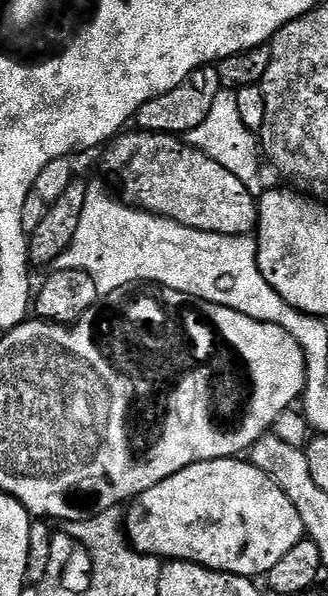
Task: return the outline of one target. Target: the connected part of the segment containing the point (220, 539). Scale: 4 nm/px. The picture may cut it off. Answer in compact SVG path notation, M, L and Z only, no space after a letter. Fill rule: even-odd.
M225 457L195 463L166 477L166 481L158 481L158 485L154 485L152 489L147 489L146 492L136 496L131 500L129 507L132 508L127 508L126 511L126 534L131 547L142 555L154 555L161 561L200 563L202 566L210 568L211 571L225 571L227 575L267 576L268 571L274 569L274 565L278 565L278 561L282 561L282 557L286 557L286 553L290 553L290 549L294 549L294 545L298 545L300 540L305 538L306 532L302 525L302 517L298 517L298 510L291 504L290 499L286 497L286 493L279 488L279 485L251 461L243 463L242 460L243 458L240 457Z

